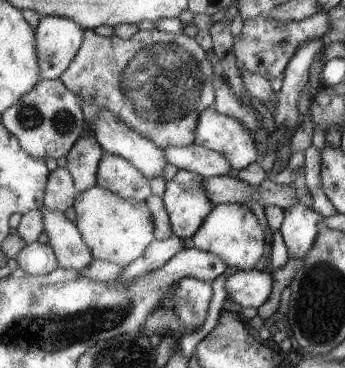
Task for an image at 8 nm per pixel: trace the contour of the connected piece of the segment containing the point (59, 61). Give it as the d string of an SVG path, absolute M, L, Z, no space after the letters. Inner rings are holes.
M41 17L35 37L42 79L59 80L73 63L78 49L82 46L85 31L66 17Z

